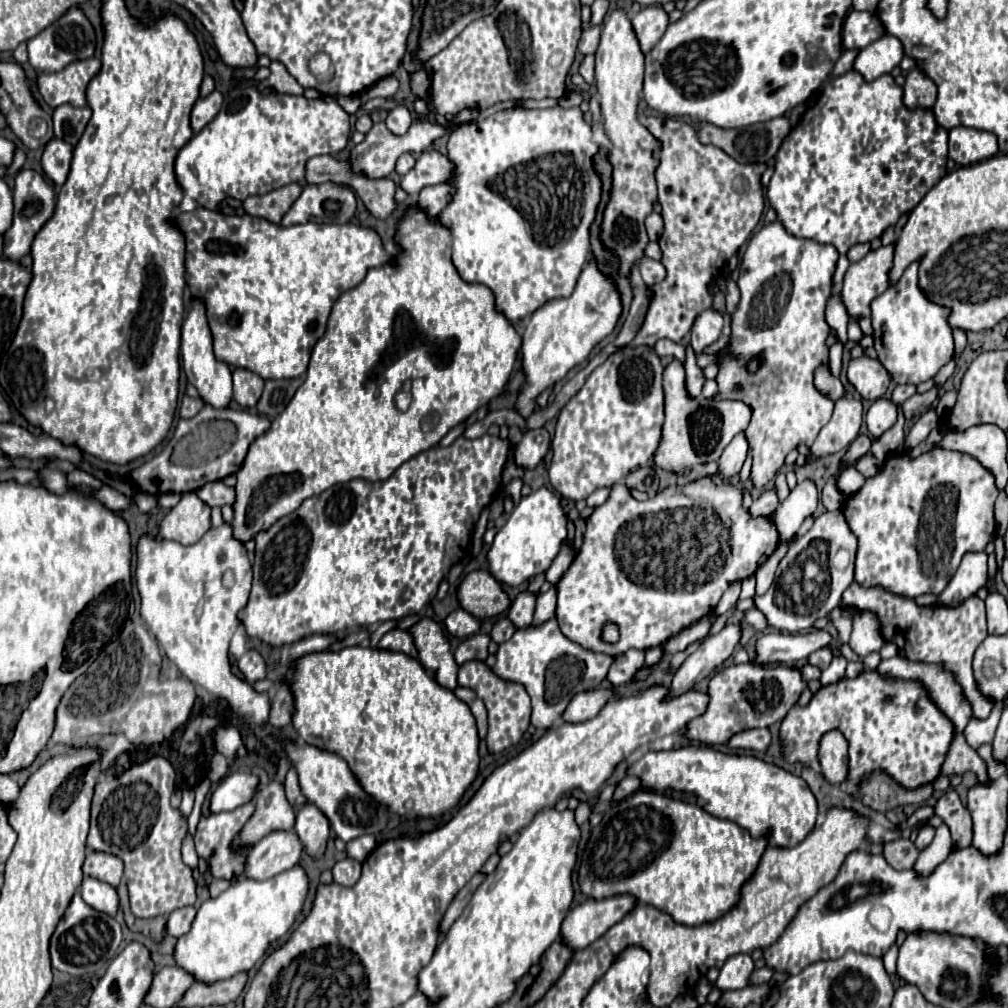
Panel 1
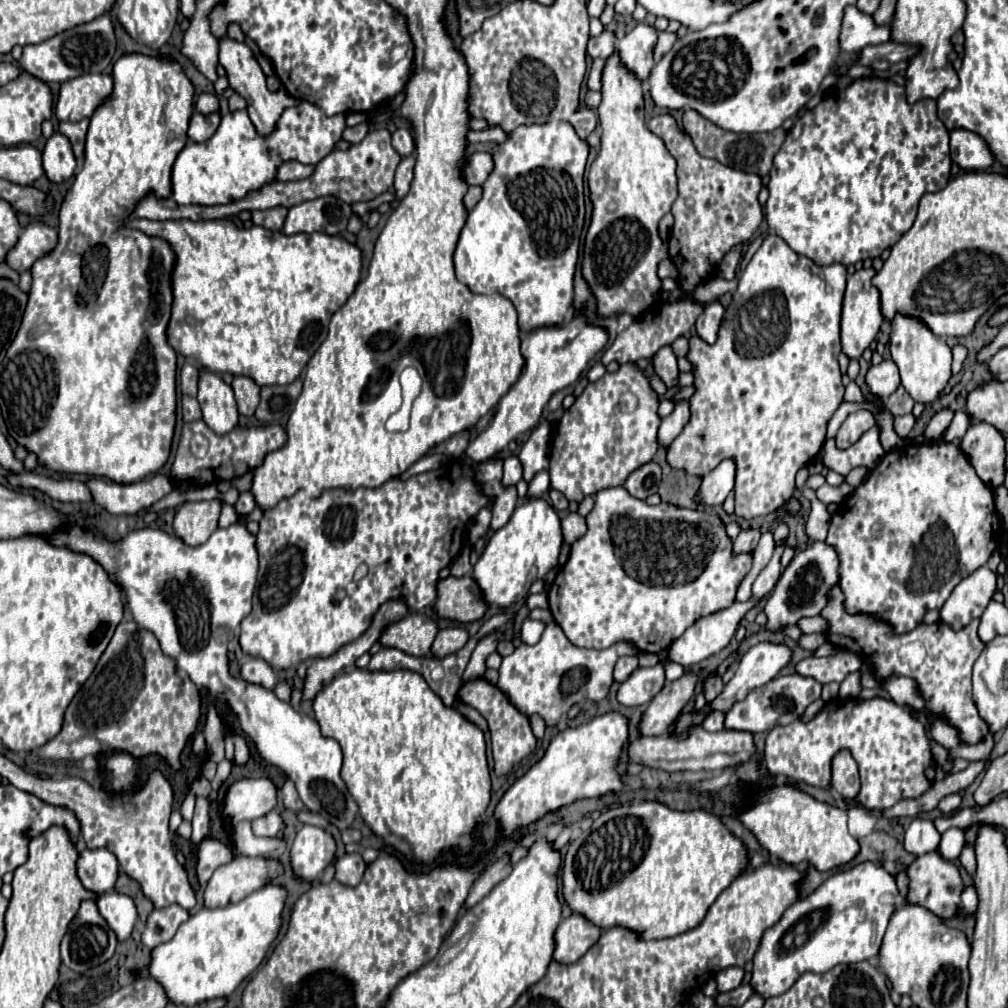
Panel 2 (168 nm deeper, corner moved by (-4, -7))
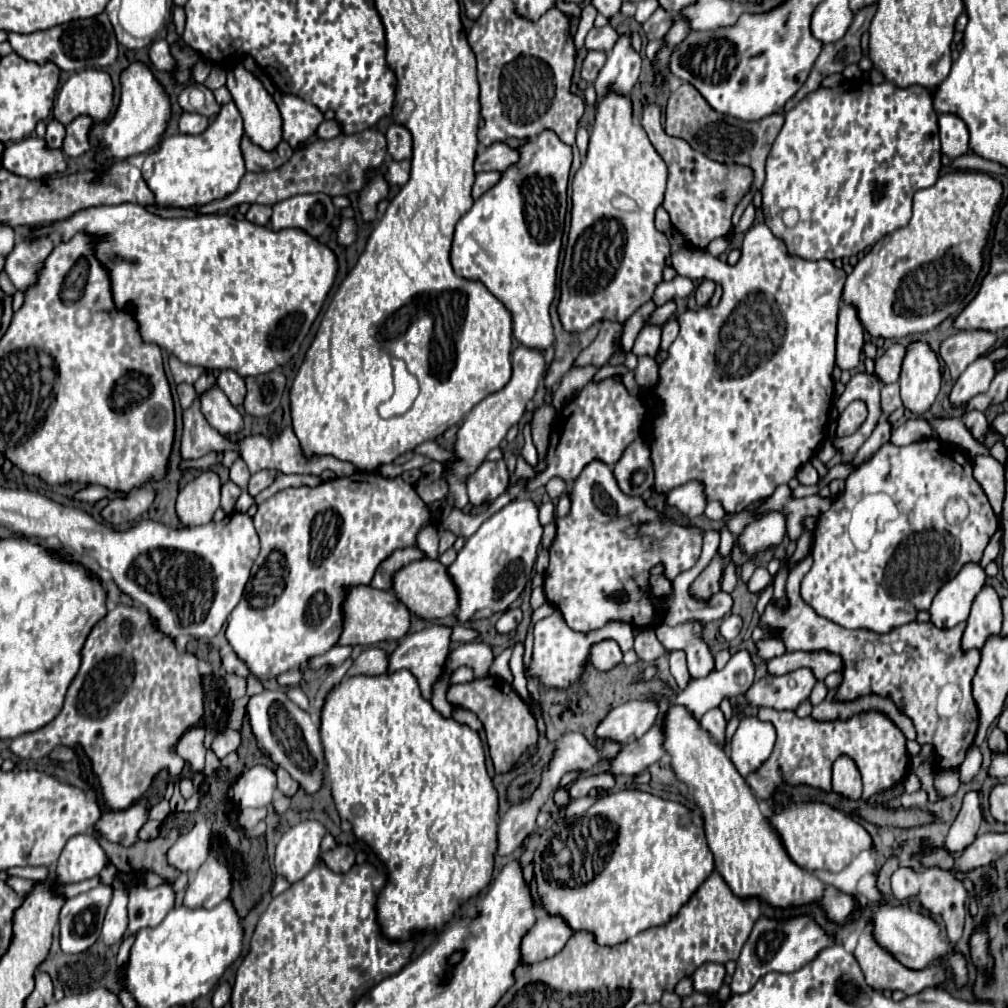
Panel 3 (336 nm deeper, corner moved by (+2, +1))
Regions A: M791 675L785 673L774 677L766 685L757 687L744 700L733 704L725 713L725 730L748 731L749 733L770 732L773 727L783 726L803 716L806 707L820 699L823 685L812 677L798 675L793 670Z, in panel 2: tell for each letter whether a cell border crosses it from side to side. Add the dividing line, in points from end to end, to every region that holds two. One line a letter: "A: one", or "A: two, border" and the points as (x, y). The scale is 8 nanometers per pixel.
A: one

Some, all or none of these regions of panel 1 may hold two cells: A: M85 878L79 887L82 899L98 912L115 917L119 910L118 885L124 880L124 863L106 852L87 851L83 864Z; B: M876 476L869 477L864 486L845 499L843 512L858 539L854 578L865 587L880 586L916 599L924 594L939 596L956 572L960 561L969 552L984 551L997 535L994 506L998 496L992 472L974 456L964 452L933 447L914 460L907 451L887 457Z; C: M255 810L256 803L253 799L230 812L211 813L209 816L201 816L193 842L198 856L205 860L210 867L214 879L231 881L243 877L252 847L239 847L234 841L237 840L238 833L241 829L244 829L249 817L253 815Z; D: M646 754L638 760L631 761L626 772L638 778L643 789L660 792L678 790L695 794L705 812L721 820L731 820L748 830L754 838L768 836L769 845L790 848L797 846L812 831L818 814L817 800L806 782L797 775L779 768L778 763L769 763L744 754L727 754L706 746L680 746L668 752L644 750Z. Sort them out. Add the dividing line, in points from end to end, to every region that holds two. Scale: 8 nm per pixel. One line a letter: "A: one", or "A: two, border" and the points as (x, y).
A: two, border (85, 876), (92, 875), (109, 883), (116, 889)
B: one
C: one
D: one

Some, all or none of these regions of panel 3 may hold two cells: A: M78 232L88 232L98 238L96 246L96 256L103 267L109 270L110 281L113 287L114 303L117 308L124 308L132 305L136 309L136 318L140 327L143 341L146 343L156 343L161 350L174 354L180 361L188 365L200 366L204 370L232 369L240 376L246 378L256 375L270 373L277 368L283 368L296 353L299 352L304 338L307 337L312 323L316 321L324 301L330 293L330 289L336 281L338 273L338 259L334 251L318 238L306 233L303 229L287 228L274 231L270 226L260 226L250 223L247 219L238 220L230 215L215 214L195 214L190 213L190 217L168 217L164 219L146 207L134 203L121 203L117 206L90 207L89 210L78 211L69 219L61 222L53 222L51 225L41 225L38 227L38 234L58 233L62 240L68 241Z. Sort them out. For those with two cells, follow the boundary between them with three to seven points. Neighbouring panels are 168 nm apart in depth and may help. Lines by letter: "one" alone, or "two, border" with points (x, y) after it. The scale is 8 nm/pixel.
A: one

